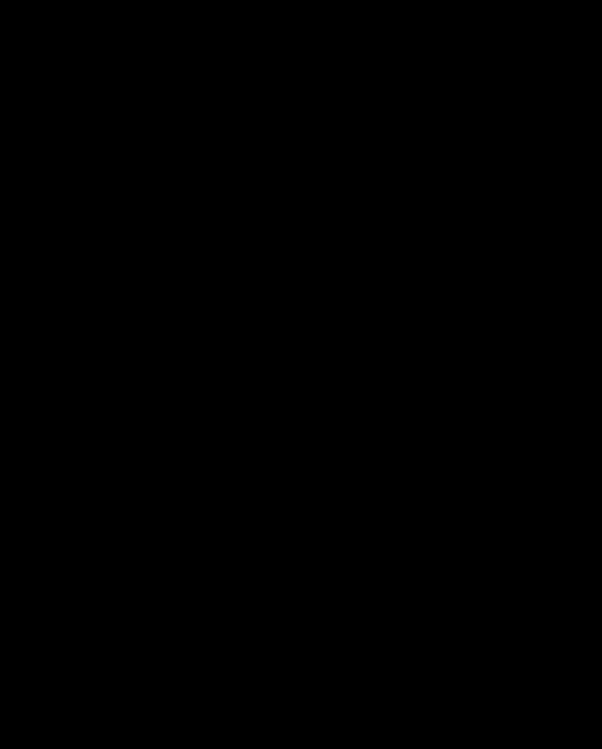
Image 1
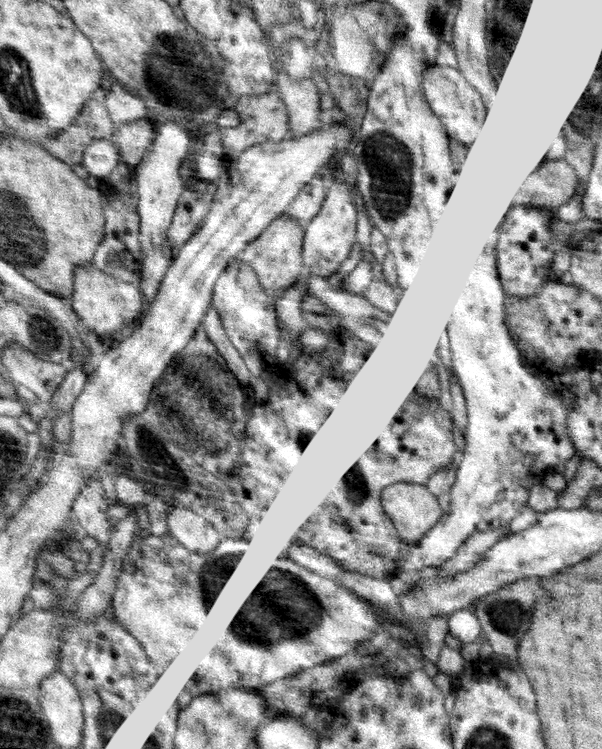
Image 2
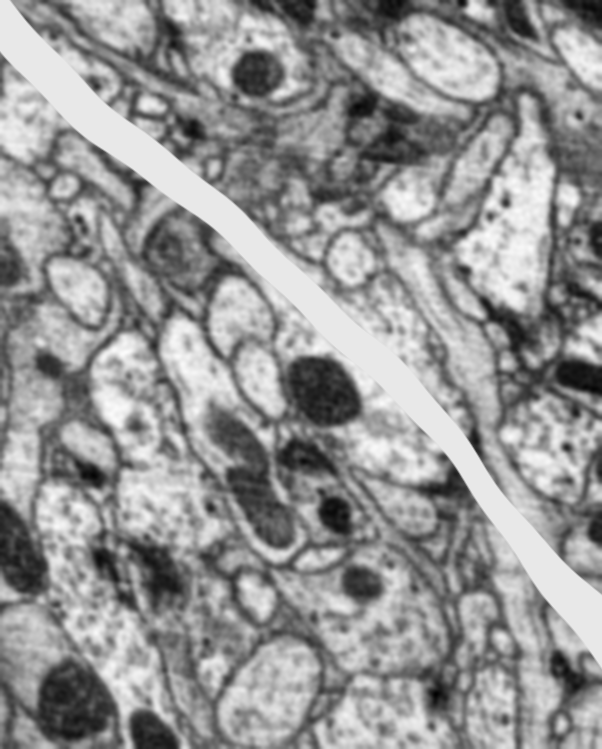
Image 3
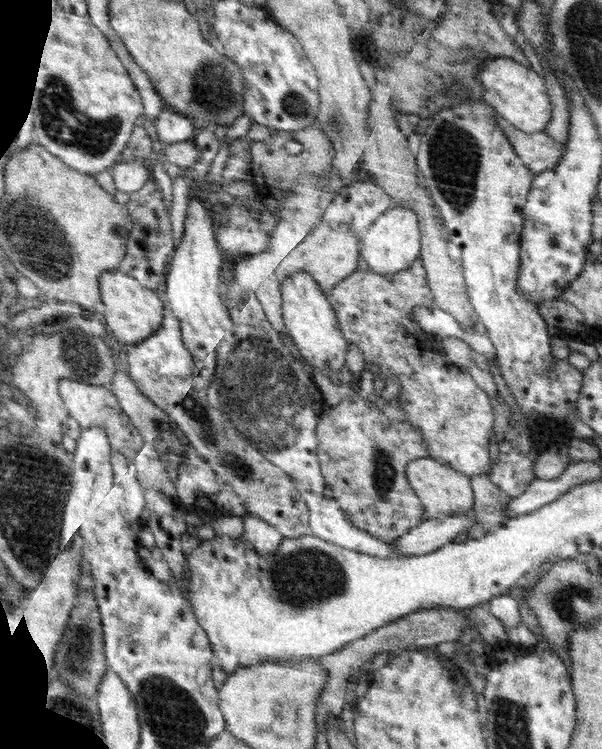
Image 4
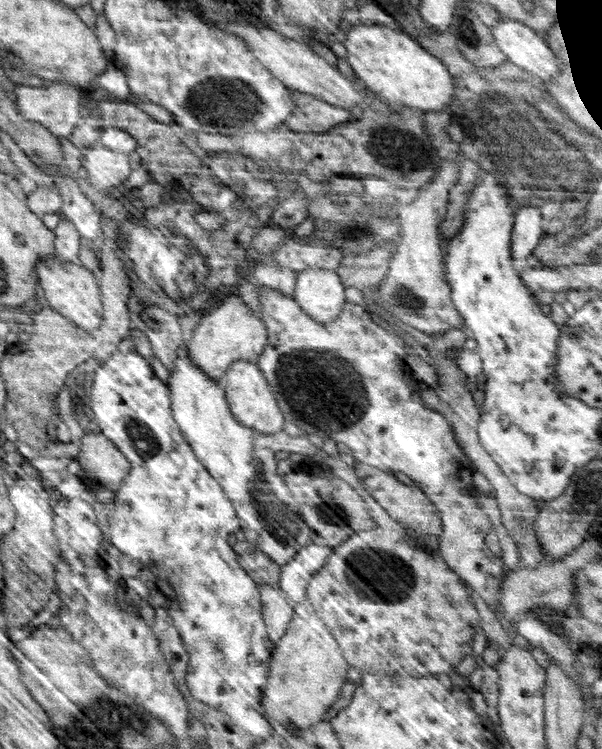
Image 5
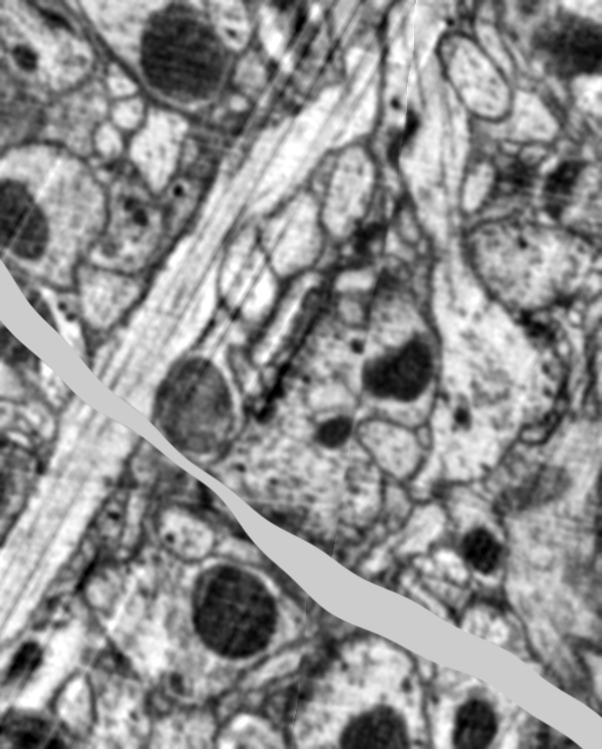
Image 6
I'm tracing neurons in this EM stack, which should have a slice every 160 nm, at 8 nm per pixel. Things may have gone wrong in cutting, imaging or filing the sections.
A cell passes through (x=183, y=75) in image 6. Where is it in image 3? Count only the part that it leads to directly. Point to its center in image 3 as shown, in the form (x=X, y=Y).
(x=106, y=4)

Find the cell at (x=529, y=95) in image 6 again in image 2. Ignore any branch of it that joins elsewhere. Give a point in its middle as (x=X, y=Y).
(x=555, y=183)

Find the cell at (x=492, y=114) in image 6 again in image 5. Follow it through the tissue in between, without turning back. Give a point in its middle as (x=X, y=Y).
(x=391, y=65)

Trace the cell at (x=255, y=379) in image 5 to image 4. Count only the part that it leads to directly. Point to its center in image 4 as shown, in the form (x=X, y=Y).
(x=306, y=311)

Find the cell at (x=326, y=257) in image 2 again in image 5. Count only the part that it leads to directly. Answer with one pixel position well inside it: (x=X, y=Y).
(x=320, y=294)

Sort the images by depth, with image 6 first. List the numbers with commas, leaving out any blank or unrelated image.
6, 2, 4, 3, 5

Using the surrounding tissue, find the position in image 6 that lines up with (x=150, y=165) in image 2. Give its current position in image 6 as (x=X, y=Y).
(x=148, y=150)

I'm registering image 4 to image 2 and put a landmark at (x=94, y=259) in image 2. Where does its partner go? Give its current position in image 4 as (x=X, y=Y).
(x=128, y=273)

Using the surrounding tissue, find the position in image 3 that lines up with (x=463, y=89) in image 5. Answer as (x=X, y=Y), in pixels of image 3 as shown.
(x=506, y=79)

